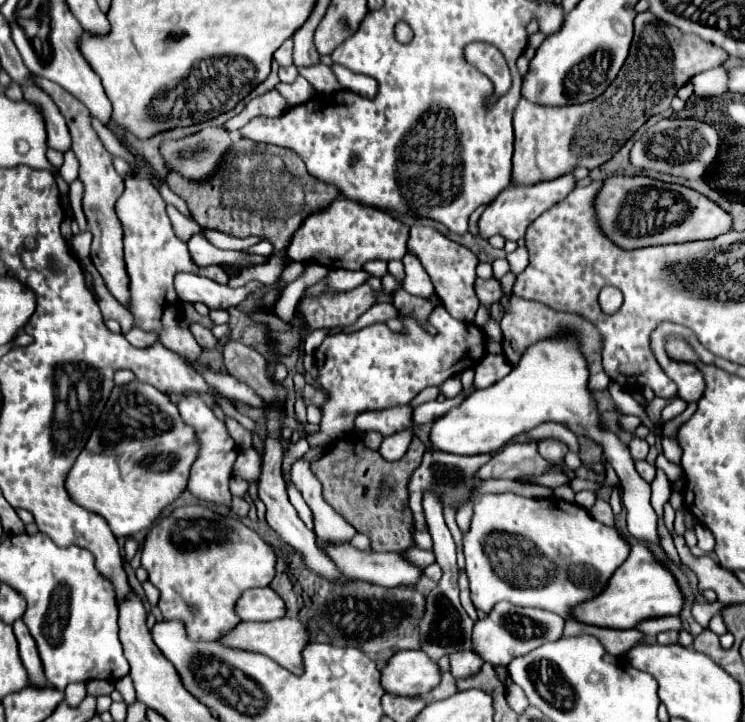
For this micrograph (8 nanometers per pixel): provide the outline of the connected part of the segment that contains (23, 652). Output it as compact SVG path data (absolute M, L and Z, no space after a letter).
M16 620L14 624L14 634L18 638L18 644L20 644L20 656L22 656L22 662L24 662L24 668L28 670L28 678L32 684L48 684L46 678L44 678L44 672L42 672L42 664L40 664L40 656L38 656L38 650L36 650L36 642L34 638L30 636L26 624L22 620Z

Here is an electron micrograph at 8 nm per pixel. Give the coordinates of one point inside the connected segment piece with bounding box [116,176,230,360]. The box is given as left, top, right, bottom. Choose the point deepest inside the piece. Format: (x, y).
(153, 254)

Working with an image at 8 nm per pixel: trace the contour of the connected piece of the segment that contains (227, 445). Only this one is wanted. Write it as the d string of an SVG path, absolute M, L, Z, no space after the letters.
M180 396L178 398L178 410L180 416L184 416L184 422L190 424L196 430L196 438L200 442L200 454L192 466L192 476L188 480L188 490L206 502L216 502L216 504L230 504L232 494L228 490L228 482L232 476L232 464L238 454L236 442L230 438L226 426L214 416L212 408L206 406L202 396Z

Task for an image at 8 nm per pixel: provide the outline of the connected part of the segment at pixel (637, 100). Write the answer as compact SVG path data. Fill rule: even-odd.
M642 12L634 20L634 40L630 56L610 88L588 104L570 104L566 108L540 106L520 98L514 110L514 184L536 184L564 176L578 166L596 168L610 160L632 134L654 114L670 108L676 92L696 74L718 68L728 54L700 40L696 34L684 34L676 26L664 24L652 12Z

